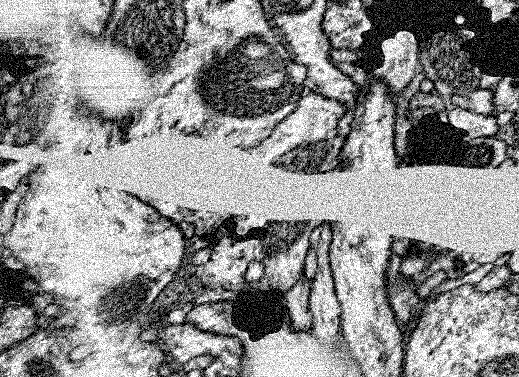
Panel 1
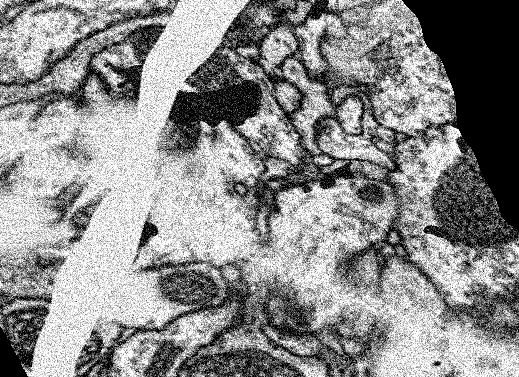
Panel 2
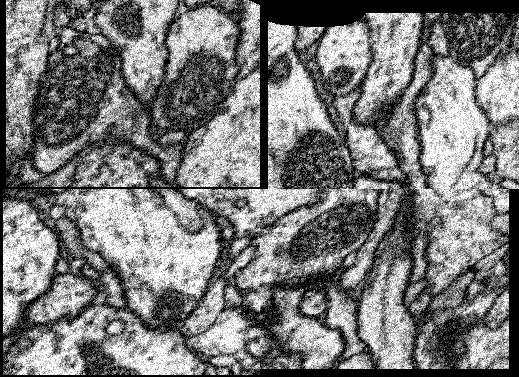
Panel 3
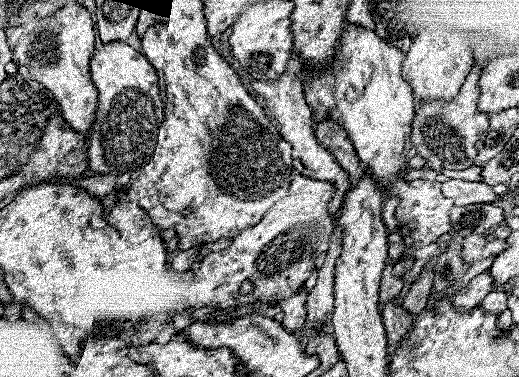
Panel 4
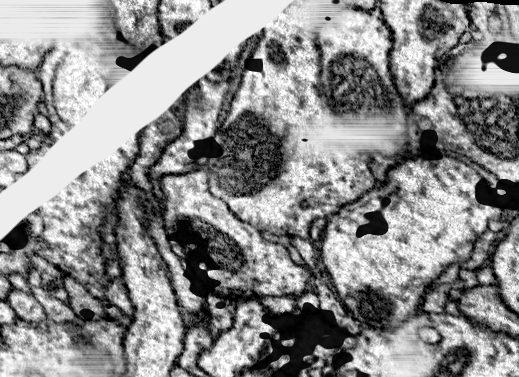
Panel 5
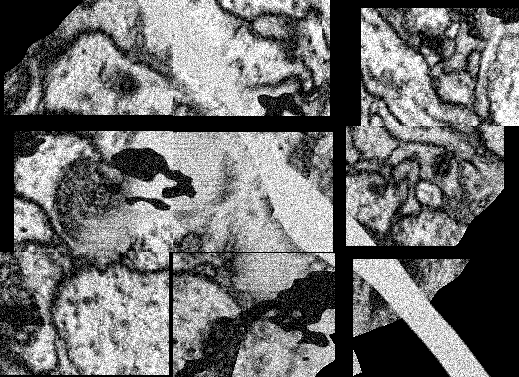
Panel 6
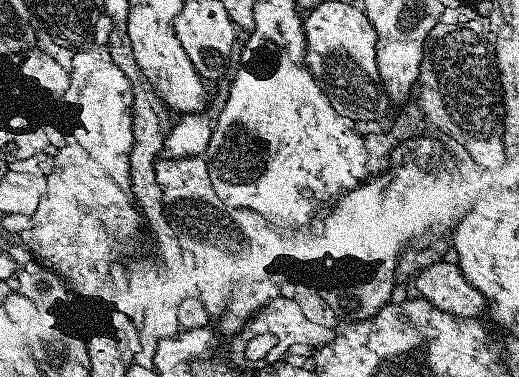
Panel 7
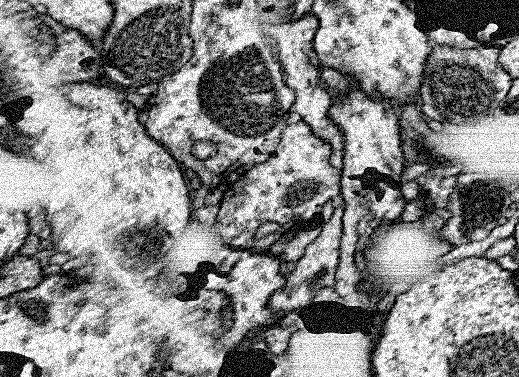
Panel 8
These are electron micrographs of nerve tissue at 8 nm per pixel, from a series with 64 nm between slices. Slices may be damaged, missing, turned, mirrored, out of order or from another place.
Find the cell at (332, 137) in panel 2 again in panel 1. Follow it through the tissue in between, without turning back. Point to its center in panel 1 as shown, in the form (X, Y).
(184, 342)

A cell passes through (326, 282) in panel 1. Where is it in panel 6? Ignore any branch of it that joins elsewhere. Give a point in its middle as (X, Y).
(375, 142)

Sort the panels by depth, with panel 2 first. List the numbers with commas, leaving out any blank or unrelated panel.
2, 7, 3, 5, 4, 1, 6, 8

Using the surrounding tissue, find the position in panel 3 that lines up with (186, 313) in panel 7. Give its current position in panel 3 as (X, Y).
(317, 304)

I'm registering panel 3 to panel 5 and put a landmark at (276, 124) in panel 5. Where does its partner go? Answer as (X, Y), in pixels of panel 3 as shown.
(280, 135)

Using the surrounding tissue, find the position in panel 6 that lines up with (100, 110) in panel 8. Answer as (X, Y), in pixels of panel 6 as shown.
(97, 290)

